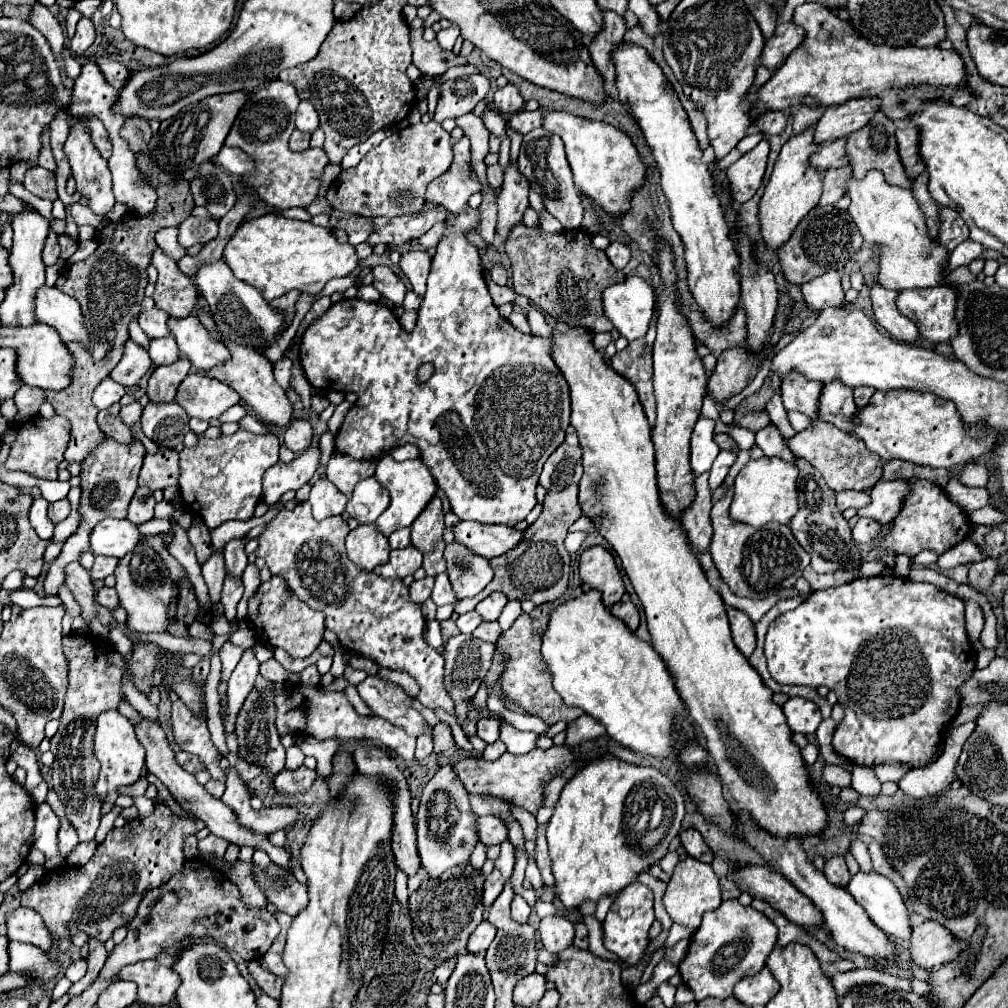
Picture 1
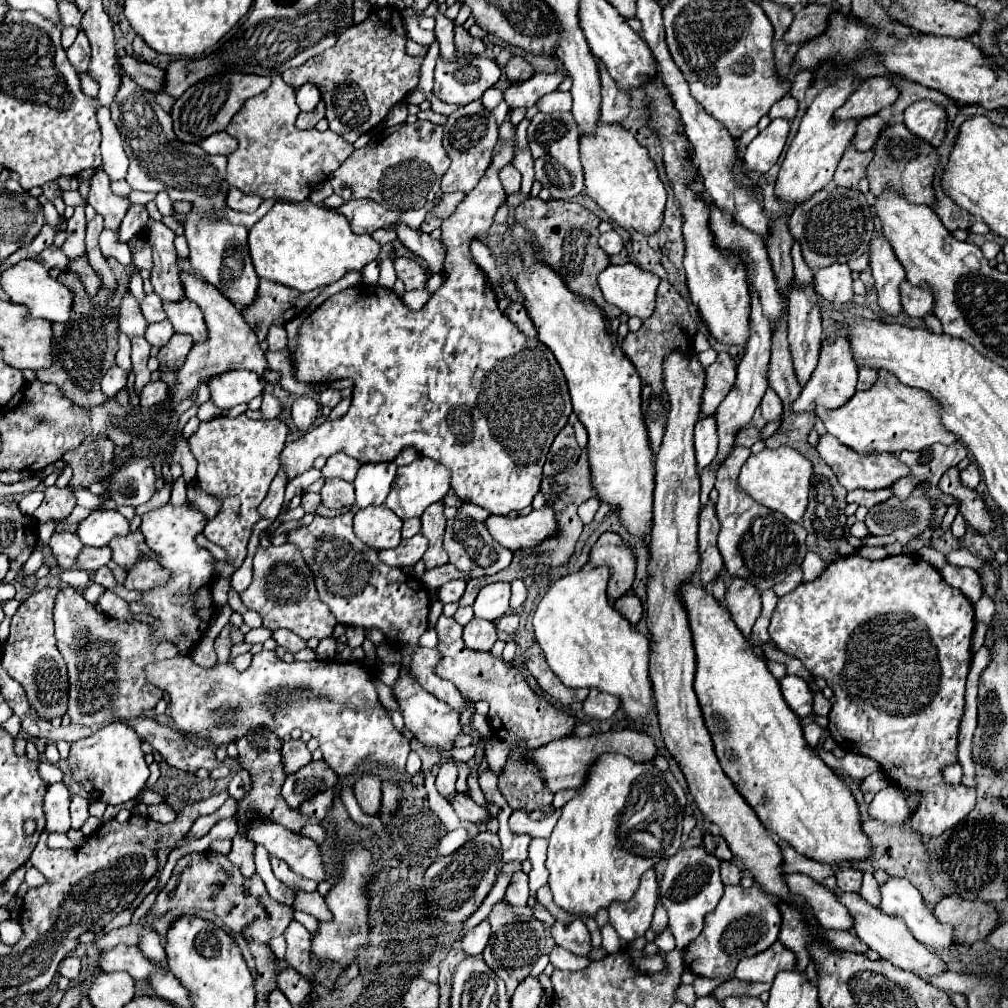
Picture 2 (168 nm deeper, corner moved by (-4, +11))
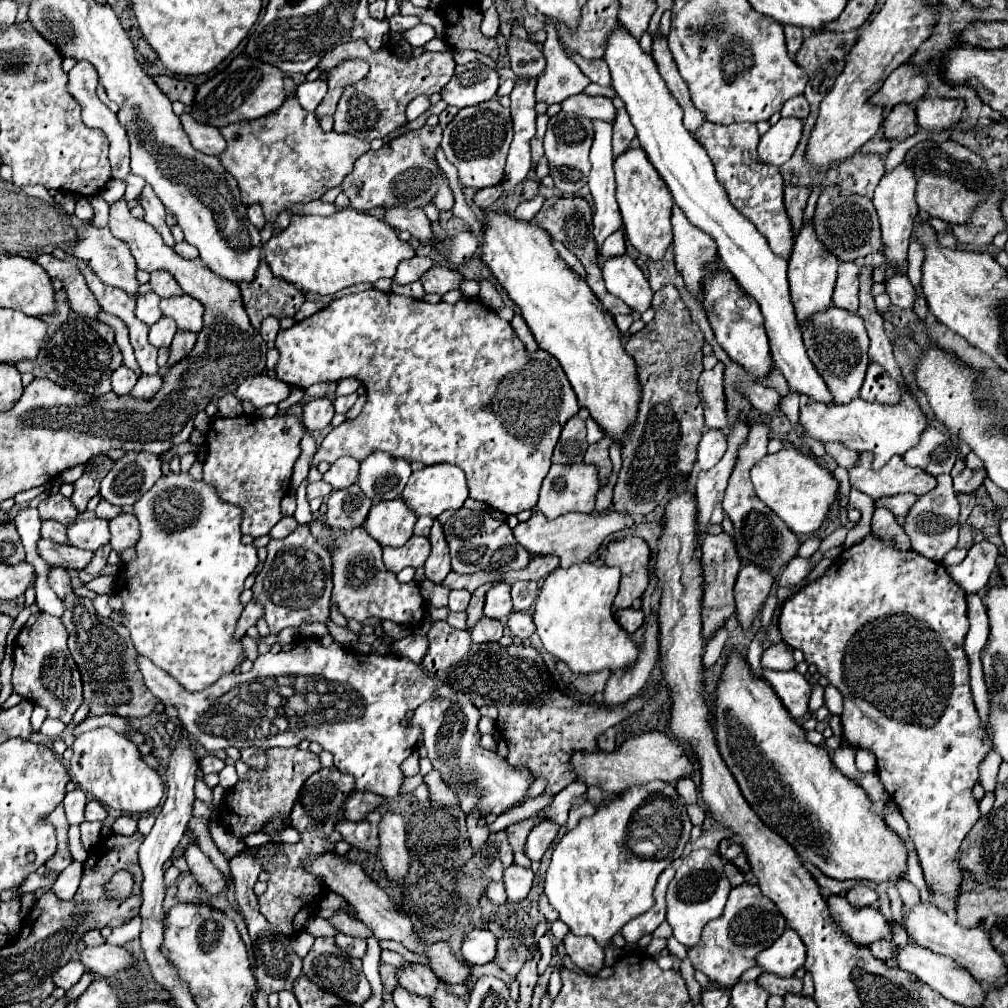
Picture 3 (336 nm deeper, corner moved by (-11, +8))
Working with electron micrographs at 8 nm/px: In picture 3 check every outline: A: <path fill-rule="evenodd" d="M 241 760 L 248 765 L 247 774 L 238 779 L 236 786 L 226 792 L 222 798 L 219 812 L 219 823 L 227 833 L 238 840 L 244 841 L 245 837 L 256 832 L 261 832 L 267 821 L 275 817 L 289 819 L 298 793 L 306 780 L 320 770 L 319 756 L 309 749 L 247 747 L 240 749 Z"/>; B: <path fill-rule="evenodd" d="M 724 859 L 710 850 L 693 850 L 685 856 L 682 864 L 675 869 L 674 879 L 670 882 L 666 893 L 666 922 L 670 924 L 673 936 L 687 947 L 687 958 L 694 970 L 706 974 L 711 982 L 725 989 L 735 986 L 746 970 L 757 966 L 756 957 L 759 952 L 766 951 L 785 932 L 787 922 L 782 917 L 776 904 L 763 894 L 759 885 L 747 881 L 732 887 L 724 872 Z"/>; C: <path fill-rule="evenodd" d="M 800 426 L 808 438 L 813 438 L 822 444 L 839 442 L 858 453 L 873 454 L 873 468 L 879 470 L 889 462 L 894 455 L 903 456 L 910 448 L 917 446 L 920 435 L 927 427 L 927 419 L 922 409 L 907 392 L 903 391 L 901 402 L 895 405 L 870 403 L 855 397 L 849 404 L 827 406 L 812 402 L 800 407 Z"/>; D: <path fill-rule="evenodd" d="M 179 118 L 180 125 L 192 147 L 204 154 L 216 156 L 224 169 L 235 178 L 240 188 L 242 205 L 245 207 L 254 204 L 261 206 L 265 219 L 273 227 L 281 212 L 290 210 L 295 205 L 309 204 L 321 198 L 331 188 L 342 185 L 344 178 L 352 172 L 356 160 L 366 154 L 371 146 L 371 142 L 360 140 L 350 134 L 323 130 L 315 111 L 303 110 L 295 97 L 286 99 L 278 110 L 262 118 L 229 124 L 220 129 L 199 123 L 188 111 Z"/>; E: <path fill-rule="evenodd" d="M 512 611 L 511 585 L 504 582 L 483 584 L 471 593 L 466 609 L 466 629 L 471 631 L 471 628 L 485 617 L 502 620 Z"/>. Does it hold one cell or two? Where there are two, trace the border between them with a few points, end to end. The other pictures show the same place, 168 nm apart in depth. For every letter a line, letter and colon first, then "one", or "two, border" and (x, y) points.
A: two, border (265, 749), (265, 764), (261, 768), (249, 768)
B: two, border (733, 887), (727, 895), (721, 914), (710, 919), (701, 930), (699, 940), (687, 948)
C: one
D: two, border (219, 129), (218, 131), (226, 144), (217, 157)
E: two, border (493, 583), (484, 595), (482, 611), (485, 616)

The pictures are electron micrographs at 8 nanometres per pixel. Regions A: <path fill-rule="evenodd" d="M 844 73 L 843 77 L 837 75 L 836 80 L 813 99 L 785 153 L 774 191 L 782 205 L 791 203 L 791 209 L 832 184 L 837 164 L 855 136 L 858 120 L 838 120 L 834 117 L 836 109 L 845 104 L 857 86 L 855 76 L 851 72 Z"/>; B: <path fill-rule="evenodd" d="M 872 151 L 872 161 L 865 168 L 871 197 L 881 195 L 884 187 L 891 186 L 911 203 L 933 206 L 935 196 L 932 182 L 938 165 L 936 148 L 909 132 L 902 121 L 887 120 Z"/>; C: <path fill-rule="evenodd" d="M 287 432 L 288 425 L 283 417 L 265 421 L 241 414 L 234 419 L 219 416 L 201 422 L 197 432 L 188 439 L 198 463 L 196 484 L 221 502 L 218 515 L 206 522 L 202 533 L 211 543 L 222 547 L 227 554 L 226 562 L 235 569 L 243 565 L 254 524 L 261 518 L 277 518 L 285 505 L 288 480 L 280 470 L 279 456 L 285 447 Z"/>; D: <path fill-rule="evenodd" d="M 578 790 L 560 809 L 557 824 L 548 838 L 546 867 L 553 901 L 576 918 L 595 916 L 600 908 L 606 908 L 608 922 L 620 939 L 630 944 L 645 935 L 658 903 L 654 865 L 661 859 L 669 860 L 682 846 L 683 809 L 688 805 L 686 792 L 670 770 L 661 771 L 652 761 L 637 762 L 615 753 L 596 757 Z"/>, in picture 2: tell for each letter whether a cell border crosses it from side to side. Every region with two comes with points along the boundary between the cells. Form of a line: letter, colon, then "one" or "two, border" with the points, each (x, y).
A: one
B: one
C: two, border (279, 469), (272, 478), (268, 491), (258, 505), (257, 512), (260, 518)
D: two, border (653, 868), (649, 868), (641, 876), (638, 886), (629, 900), (614, 900), (608, 908)

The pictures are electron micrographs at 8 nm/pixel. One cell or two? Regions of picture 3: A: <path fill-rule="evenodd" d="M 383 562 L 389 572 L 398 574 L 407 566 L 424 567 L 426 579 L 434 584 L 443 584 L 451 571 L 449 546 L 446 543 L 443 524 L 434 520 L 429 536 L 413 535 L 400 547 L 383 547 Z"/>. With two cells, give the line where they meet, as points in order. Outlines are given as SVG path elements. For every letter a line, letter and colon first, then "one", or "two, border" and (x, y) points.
A: two, border (428, 537), (430, 551), (423, 566)

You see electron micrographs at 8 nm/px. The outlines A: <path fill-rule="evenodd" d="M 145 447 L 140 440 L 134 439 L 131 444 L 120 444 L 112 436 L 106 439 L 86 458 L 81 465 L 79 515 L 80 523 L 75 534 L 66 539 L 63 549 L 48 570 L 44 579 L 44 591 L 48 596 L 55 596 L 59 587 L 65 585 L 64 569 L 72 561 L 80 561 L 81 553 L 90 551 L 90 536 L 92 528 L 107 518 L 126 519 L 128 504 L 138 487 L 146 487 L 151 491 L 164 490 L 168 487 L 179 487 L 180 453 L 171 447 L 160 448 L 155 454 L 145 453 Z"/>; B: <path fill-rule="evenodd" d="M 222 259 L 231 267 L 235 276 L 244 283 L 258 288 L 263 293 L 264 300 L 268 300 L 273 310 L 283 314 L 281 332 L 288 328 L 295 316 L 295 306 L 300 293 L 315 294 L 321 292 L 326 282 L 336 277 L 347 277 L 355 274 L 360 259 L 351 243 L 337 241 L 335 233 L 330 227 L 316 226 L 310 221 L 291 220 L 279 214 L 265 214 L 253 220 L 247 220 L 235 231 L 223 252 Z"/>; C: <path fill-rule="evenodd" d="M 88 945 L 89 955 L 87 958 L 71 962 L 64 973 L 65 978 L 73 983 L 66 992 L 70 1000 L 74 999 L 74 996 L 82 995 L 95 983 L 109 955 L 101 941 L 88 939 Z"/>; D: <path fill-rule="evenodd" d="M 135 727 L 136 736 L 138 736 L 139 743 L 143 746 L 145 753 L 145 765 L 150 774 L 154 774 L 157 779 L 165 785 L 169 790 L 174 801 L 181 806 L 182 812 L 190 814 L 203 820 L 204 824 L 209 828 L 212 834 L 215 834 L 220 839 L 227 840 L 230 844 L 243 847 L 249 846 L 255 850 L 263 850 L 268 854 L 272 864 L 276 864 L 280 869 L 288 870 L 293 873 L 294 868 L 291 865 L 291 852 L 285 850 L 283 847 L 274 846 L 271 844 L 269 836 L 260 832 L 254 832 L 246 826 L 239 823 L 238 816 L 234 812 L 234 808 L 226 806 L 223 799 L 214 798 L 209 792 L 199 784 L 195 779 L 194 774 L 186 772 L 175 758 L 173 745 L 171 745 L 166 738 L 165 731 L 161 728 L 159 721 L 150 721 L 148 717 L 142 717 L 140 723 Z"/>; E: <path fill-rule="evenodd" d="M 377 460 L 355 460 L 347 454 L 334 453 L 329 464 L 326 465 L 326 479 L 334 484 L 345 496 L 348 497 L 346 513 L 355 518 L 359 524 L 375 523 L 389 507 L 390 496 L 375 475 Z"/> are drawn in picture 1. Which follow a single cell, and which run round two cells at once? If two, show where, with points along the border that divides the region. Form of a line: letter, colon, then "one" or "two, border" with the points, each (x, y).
A: two, border (144, 452), (137, 476), (138, 486)
B: two, border (300, 292), (289, 290), (285, 294), (268, 301)
C: two, border (86, 959), (86, 971), (73, 983)
D: one
E: two, border (373, 476), (368, 475), (361, 479), (354, 486), (349, 497)

